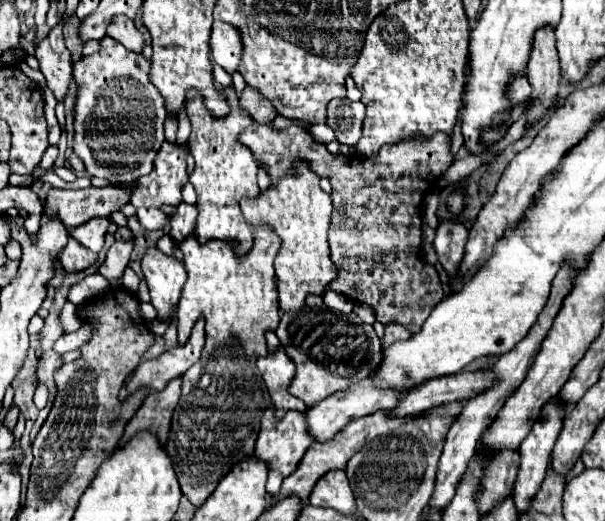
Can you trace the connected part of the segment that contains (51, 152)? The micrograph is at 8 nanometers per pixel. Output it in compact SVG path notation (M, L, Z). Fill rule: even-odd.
M48 146L41 162L39 163L39 166L35 168L35 170L32 173L32 182L27 187L29 187L34 181L40 179L42 176L47 174L47 171L54 165L58 153L59 151L56 146Z

